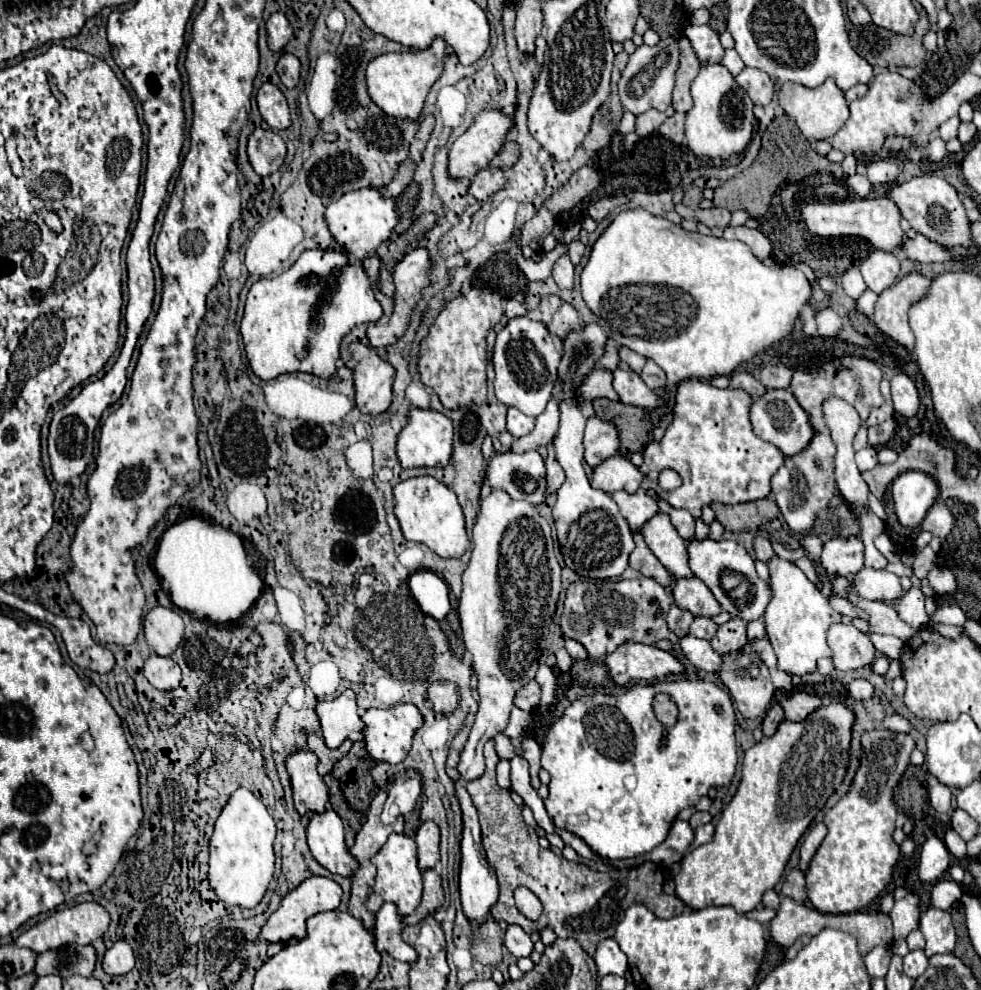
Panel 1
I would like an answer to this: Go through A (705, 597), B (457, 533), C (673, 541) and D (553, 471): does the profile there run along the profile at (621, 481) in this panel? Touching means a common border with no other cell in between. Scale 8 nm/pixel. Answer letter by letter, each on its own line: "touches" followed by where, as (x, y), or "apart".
A: apart
B: apart
C: apart
D: apart

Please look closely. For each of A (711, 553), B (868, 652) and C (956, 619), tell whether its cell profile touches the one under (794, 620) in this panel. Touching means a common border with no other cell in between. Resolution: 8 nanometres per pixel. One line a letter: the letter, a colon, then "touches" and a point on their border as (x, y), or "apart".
A: touches (770, 599)
B: touches (827, 639)
C: apart

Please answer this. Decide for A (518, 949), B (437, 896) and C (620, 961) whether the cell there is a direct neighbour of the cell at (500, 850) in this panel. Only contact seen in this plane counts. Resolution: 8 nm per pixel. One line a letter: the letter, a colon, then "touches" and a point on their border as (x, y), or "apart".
A: touches (520, 927)
B: apart
C: touches (598, 944)

